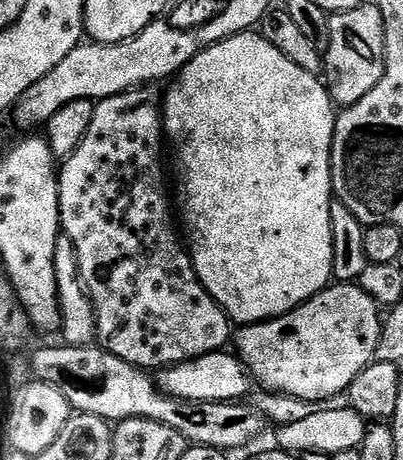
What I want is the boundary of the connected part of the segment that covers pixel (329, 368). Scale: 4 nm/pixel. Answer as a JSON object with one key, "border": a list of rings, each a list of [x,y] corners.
{"border":[[[335,282],[287,315],[239,326],[232,347],[263,392],[324,402],[345,394],[359,373],[375,362],[382,321],[378,304],[362,287]]]}

